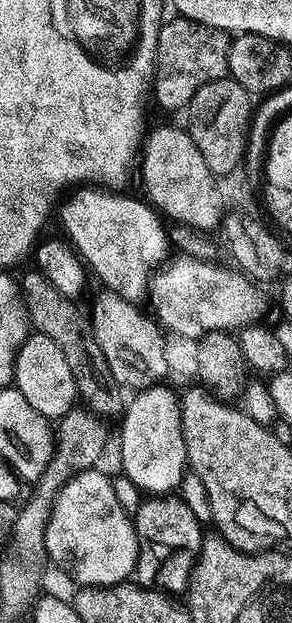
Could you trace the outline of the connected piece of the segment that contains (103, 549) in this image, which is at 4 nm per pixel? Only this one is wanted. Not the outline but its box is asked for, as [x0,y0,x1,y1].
[47,469,138,587]

